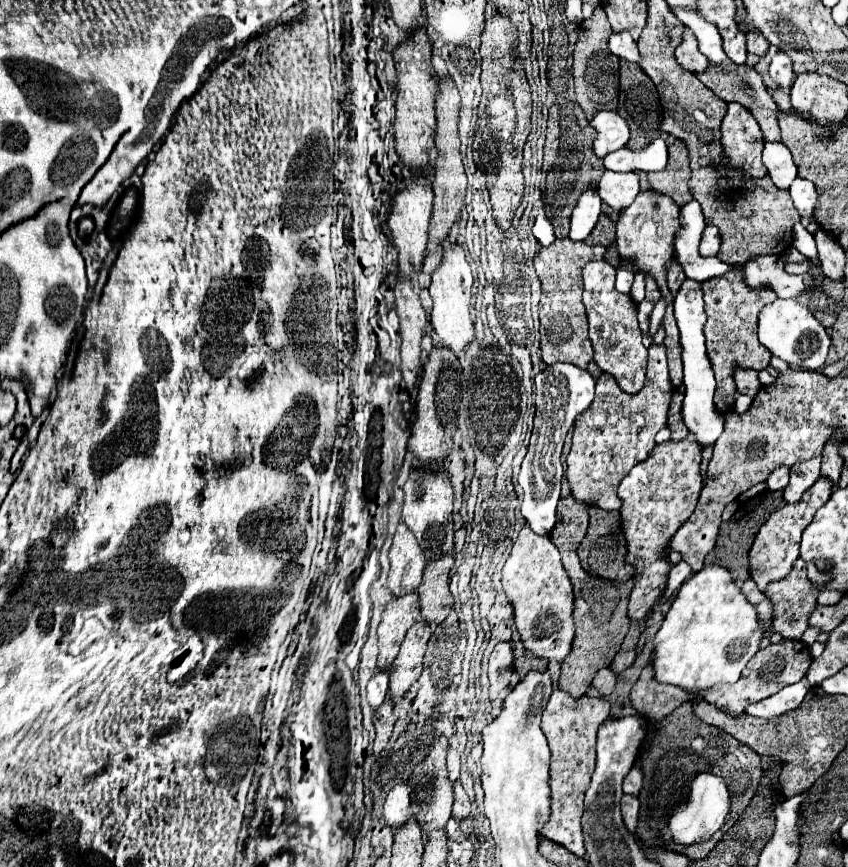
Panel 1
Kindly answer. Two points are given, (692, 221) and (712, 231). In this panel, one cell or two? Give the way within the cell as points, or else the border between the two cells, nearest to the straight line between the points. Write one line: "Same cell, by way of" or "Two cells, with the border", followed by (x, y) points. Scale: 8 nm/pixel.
Two cells, with the border (707, 225), (702, 236), (702, 241), (699, 244), (699, 251), (700, 254), (705, 258), (717, 256)

